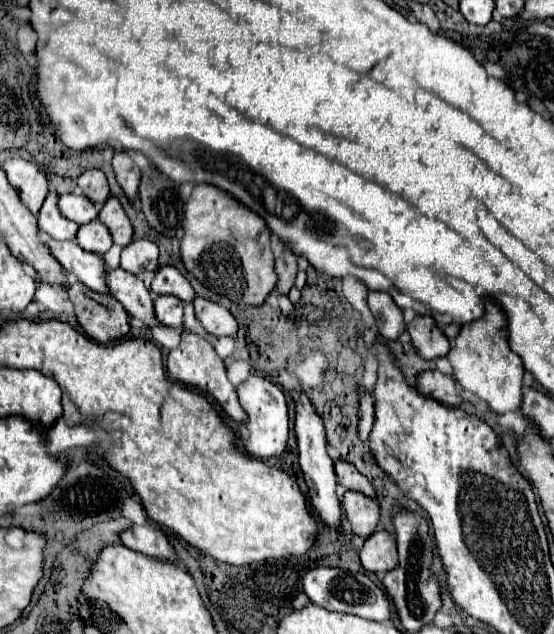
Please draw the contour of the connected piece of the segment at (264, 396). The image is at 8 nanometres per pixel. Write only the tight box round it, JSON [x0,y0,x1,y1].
[237,375,289,459]

